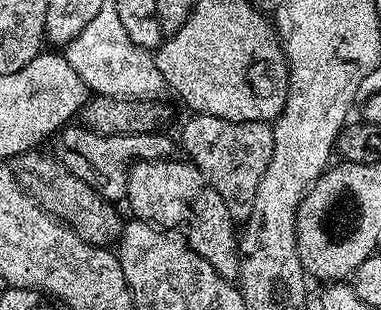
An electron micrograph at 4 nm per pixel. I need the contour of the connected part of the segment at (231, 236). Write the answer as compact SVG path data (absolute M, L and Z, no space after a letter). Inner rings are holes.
M173 157L141 159L133 163L128 168L126 203L132 206L131 214L137 219L160 229L178 229L192 251L210 261L224 279L232 281L239 276L237 224L233 223L230 209L226 209L226 201L222 201L218 189L208 184L207 177L191 161Z

